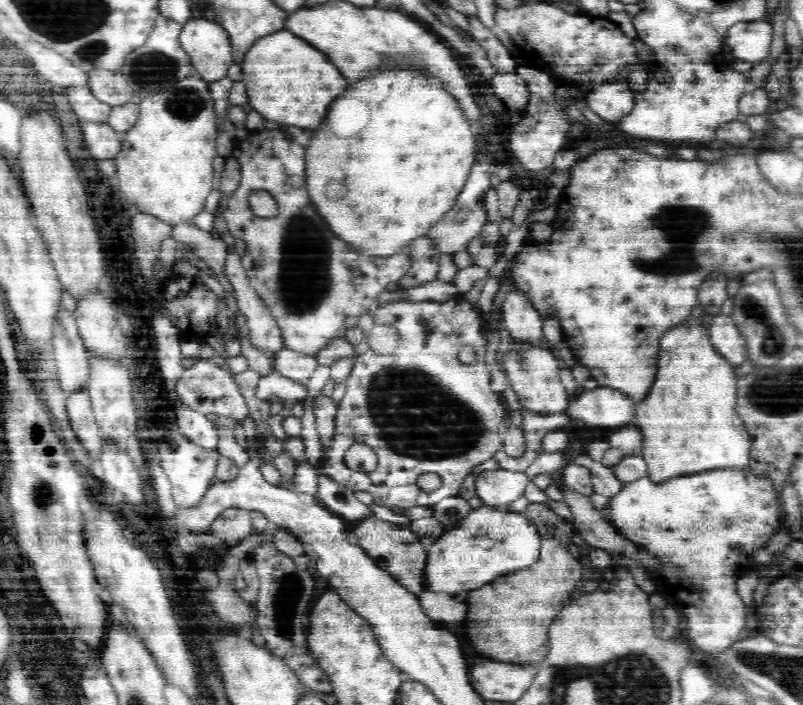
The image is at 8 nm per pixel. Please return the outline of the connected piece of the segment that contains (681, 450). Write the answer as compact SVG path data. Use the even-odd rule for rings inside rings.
M688 312L684 321L669 326L659 340L659 358L656 380L648 394L637 403L637 413L631 425L640 429L644 437L644 458L649 464L647 475L652 480L666 480L684 472L698 472L700 468L719 468L724 464L748 466L750 439L743 420L736 410L738 390L732 364L714 348L710 340L711 317L692 316Z

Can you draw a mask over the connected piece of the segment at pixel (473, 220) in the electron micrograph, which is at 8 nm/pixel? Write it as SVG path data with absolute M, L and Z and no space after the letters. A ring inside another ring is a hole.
M489 160L473 163L466 176L466 181L458 194L454 207L428 232L427 237L432 241L433 248L442 253L456 253L467 250L469 241L480 233L487 220L488 213L485 210L485 200L488 190L491 188L490 175L494 164Z

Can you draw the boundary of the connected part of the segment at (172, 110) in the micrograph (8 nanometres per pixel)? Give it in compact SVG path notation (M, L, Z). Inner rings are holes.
M198 75L186 76L177 84L142 98L139 109L138 122L126 131L122 150L114 158L117 174L113 182L126 198L136 204L136 210L152 214L173 226L192 221L205 209L206 198L213 192L213 160L218 156L219 119L210 95L210 81Z

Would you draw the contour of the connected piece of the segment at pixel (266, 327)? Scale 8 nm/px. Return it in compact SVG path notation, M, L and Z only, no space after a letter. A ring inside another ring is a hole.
M233 248L228 249L225 273L235 291L238 310L246 315L246 327L250 333L248 336L252 346L268 356L276 354L283 347L276 320L269 314L258 295L248 286L241 257Z

